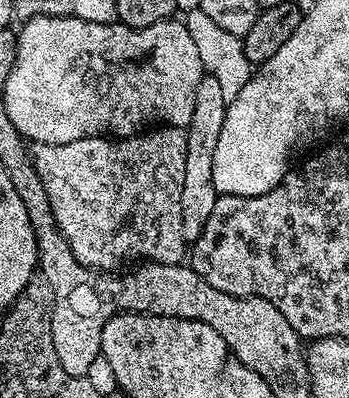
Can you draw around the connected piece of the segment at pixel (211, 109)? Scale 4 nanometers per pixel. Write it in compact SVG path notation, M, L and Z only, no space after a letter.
M204 74L203 80L197 85L197 101L193 105L191 124L185 129L187 132L187 148L185 149L185 181L181 189L181 229L183 238L194 241L205 229L205 221L209 221L209 213L213 213L213 205L217 192L213 185L213 153L217 149L217 137L221 137L221 125L225 125L225 113L229 100L221 93L221 85L217 77Z

